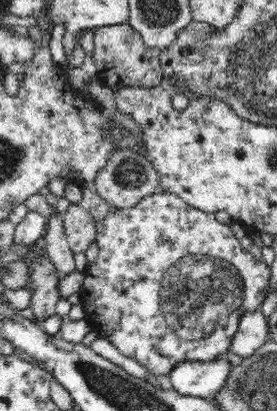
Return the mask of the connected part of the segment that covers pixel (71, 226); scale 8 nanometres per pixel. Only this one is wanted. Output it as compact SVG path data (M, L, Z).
M70 205L62 216L65 234L74 254L85 252L96 242L96 220L83 207Z

